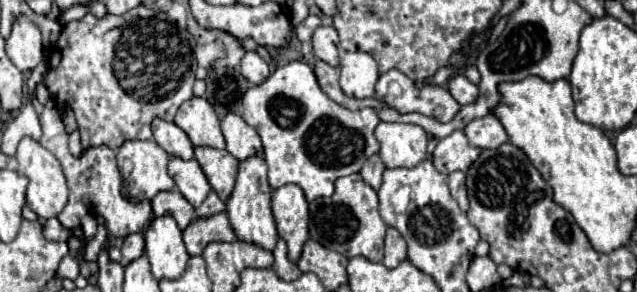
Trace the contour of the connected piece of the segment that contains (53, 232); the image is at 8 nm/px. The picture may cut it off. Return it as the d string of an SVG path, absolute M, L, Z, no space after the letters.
M54 217L54 219L48 219L46 225L44 225L44 237L50 239L50 241L68 241L70 237L78 237L82 239L82 229L76 227L76 229L66 229L60 225L60 221Z

